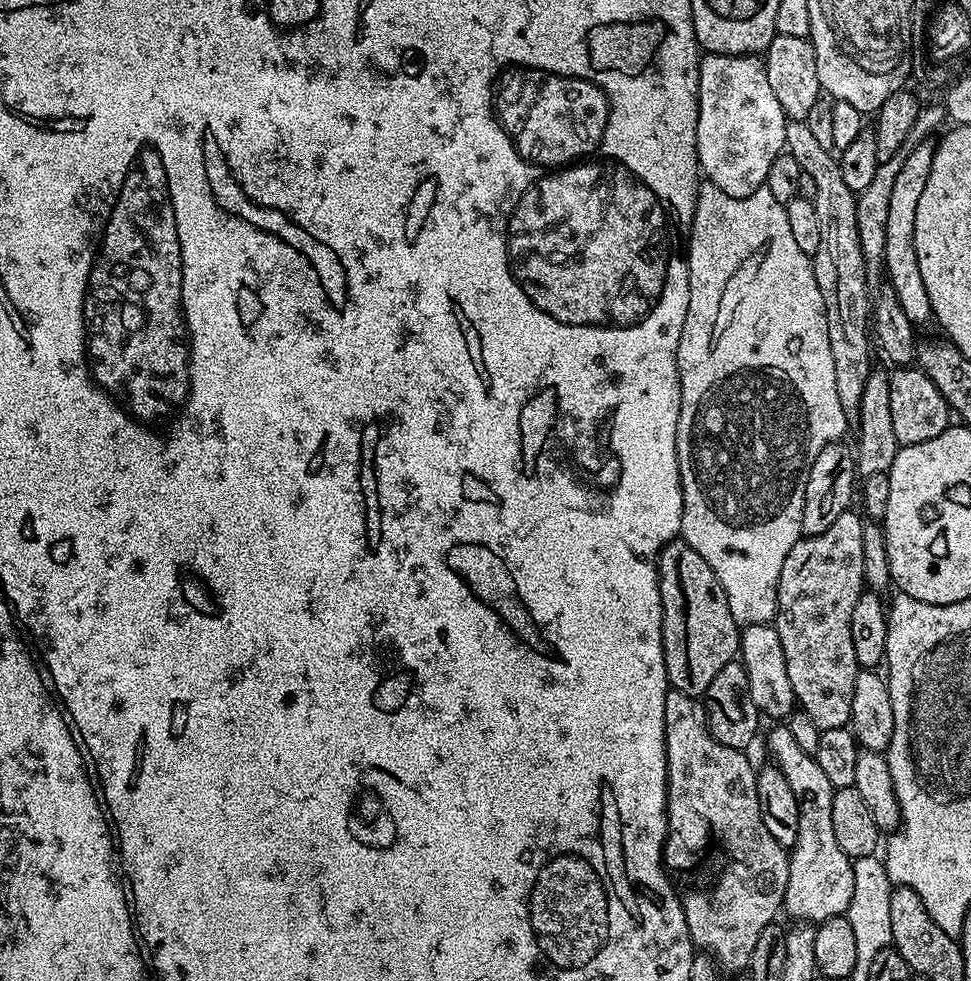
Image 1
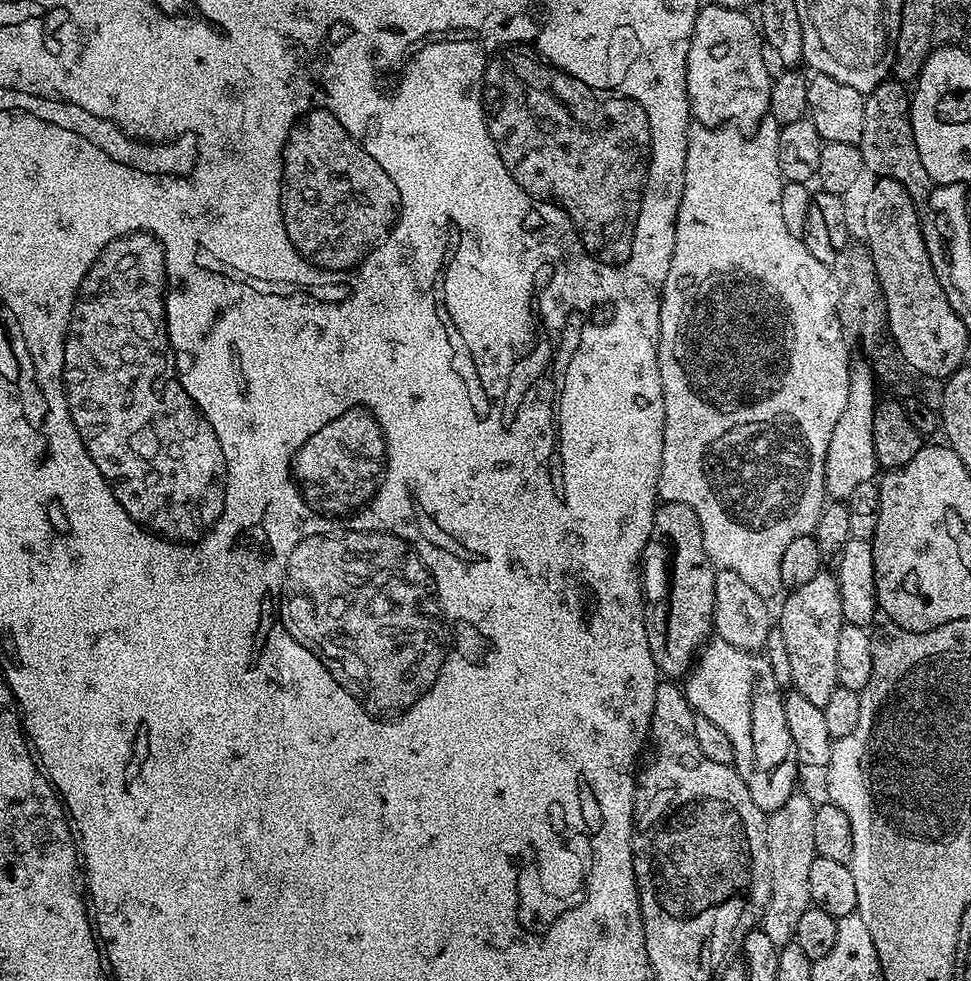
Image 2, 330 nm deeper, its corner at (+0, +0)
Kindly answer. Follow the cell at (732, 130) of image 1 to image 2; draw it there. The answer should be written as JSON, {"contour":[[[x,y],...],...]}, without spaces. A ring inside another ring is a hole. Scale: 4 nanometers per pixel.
{"contour":[[[714,2],[703,5],[694,22],[694,34],[690,42],[690,54],[686,62],[686,90],[690,116],[697,125],[706,128],[718,128],[732,125],[741,130],[754,130],[768,115],[770,90],[773,76],[766,74],[766,65],[762,63],[764,41],[757,21],[748,17],[747,11],[739,8],[718,6]]]}

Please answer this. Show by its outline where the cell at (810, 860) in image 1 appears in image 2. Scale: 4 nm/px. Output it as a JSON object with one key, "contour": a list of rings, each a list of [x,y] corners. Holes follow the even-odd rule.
{"contour":[[[712,638],[700,649],[686,679],[683,681],[684,697],[692,707],[696,716],[704,716],[714,722],[733,746],[732,764],[736,772],[746,782],[746,790],[750,790],[750,798],[764,813],[770,814],[778,810],[797,791],[796,768],[798,761],[794,750],[794,738],[790,738],[790,730],[786,726],[786,710],[784,696],[774,682],[774,674],[770,671],[770,662],[760,652],[738,650],[738,646],[730,646],[730,642]]]}

